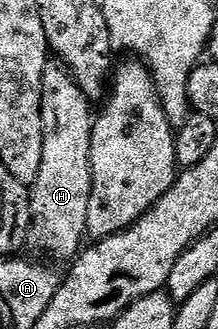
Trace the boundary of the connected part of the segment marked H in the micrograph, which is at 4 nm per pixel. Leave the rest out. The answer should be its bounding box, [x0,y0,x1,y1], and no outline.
[30,62,92,259]

